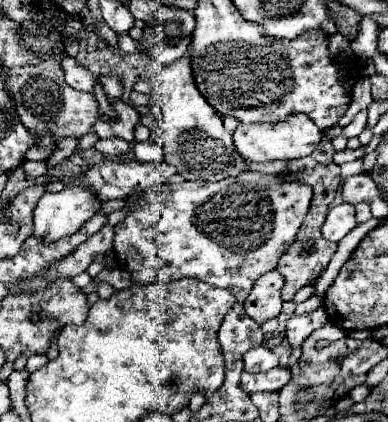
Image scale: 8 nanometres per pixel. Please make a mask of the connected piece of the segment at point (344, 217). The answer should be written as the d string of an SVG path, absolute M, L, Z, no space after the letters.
M340 204L328 210L326 222L322 226L322 236L326 240L338 242L342 240L352 228L356 228L356 216L352 204Z

